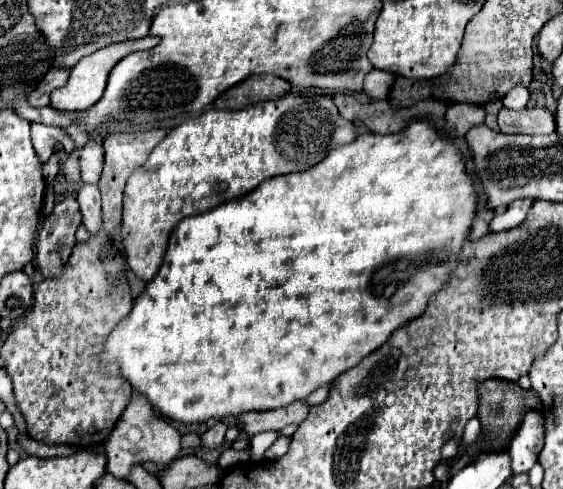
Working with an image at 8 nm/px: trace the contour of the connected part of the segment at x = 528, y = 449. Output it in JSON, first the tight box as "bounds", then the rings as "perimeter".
{"bounds":[509,411,544,473],"perimeter":[[[527,411],[509,443],[513,473],[527,473],[537,463],[544,445],[544,418],[537,411]]]}

